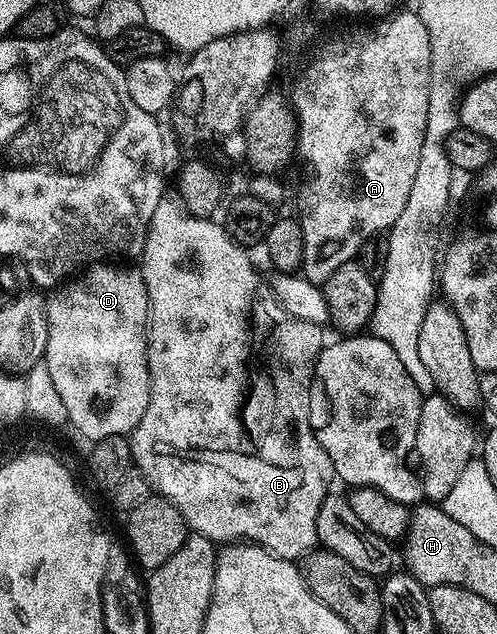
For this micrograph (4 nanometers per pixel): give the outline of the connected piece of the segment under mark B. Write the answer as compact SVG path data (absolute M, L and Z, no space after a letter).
M163 198L157 209L153 209L141 256L141 270L147 290L147 364L151 392L145 417L141 417L129 436L134 466L138 474L143 475L162 498L169 500L179 510L194 534L204 535L216 545L223 545L228 541L250 541L282 559L302 560L308 551L316 550L319 543L317 509L321 509L321 501L325 501L329 493L330 487L327 486L331 479L336 478L333 461L329 461L329 453L325 453L325 449L319 444L316 428L311 428L311 387L313 388L315 377L315 362L319 360L319 354L325 346L324 328L317 323L301 321L281 309L275 294L267 286L266 278L255 272L255 267L247 256L250 254L231 238L222 222L214 218L199 219L190 215L182 202L172 199Z

